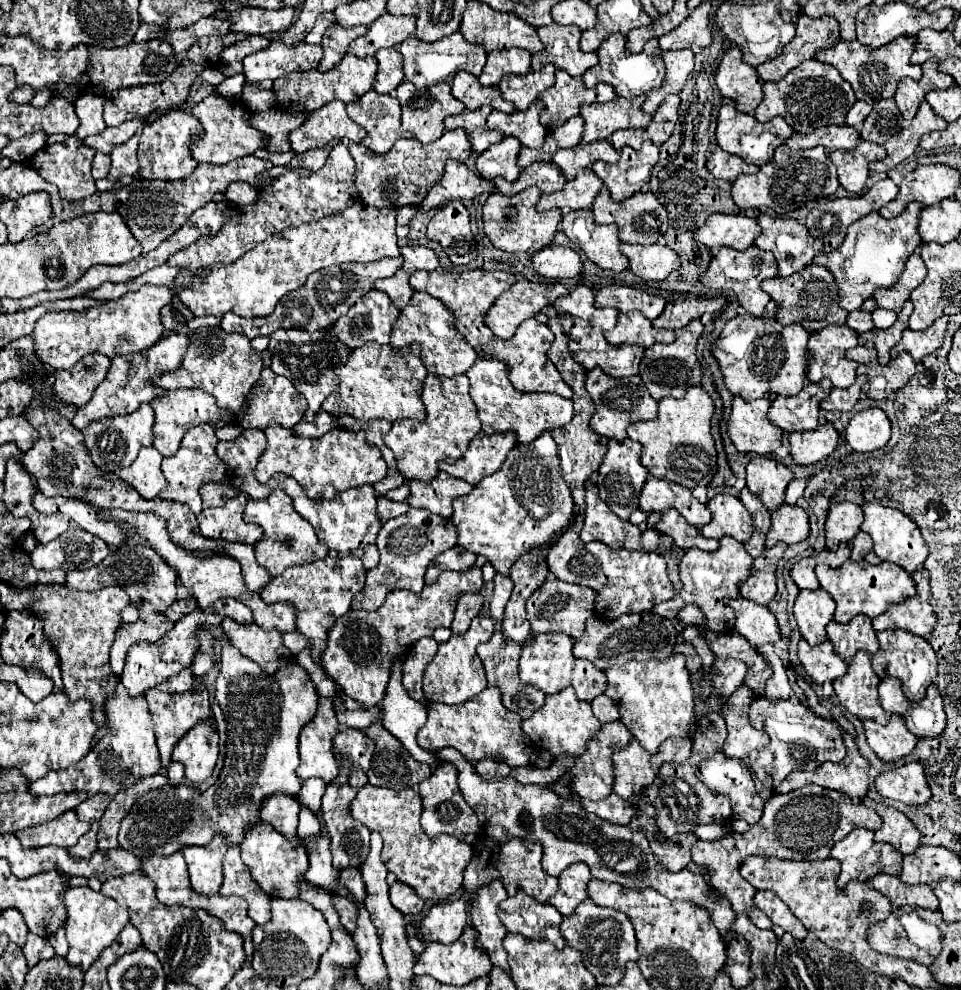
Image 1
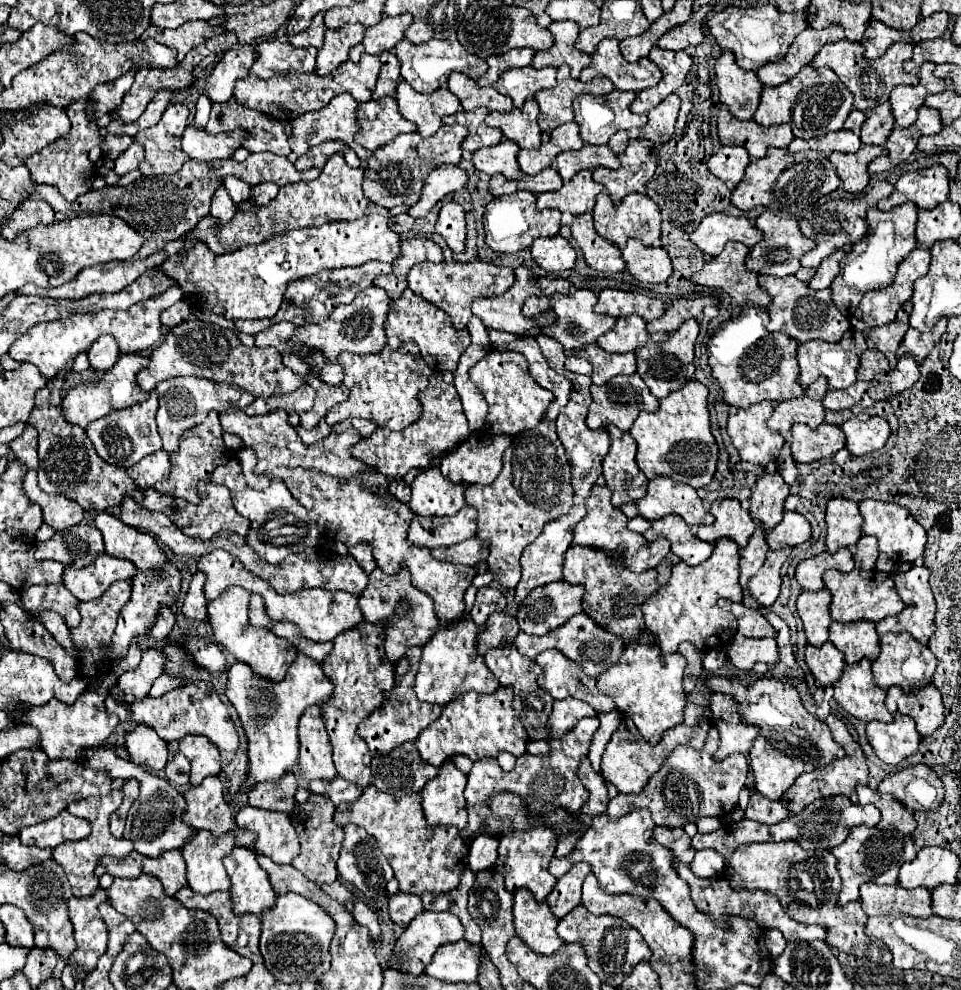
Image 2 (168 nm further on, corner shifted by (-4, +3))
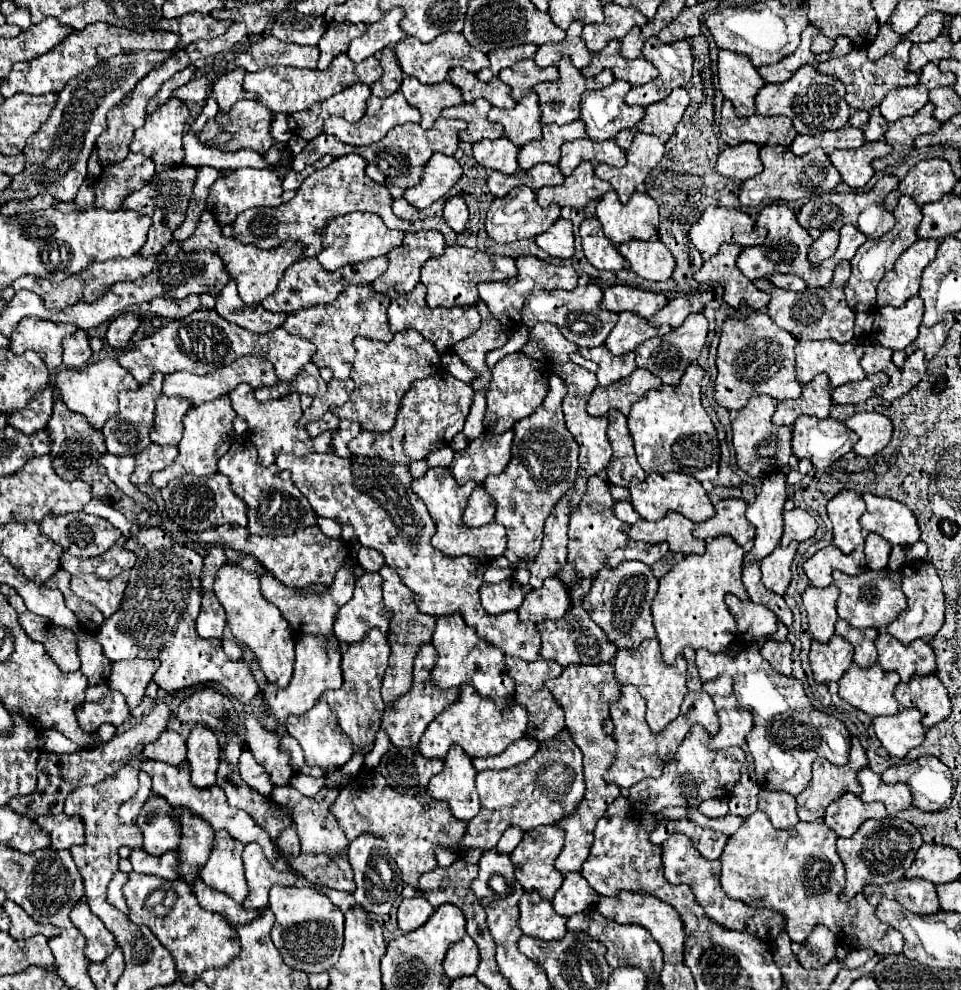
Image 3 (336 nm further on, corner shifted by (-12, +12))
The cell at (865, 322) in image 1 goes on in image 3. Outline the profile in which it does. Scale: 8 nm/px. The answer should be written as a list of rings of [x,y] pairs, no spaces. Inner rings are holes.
[[[916,240],[912,248],[904,250],[904,254],[896,260],[894,268],[880,280],[876,306],[900,306],[910,296],[918,294],[922,270],[934,260],[938,244],[940,242],[936,240]]]

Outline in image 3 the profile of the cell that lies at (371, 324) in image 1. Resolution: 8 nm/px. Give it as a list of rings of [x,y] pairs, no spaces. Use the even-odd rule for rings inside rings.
[[[350,286],[332,304],[318,304],[312,308],[302,308],[298,312],[288,314],[284,320],[282,328],[288,334],[298,334],[306,340],[310,340],[316,346],[312,362],[320,368],[328,366],[334,372],[334,378],[346,380],[352,370],[352,360],[356,354],[355,348],[352,348],[352,340],[356,336],[370,338],[370,340],[382,340],[390,342],[392,332],[388,328],[388,310],[390,298],[384,294],[378,294],[372,290],[372,286]]]

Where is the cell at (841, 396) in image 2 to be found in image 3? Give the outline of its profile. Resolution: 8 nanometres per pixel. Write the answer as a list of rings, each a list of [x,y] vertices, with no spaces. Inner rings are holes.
[[[870,374],[860,382],[844,384],[832,390],[832,400],[836,404],[862,404],[870,396],[874,396],[876,386],[884,386],[888,382],[886,374]]]

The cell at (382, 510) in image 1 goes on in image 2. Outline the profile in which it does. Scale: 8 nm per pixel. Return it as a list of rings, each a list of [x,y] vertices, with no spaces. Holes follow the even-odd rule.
[[[402,479],[392,481],[390,487],[388,487],[388,491],[390,491],[390,495],[394,495],[402,503],[408,503],[410,501],[410,485],[406,485]]]

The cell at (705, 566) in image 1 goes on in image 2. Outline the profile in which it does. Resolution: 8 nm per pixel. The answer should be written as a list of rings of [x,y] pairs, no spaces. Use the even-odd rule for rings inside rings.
[[[718,539],[714,553],[700,565],[690,567],[684,561],[672,567],[672,577],[666,587],[650,597],[642,605],[642,613],[646,619],[646,629],[652,629],[658,637],[658,647],[662,653],[676,653],[682,641],[694,643],[700,651],[708,651],[714,647],[726,647],[730,639],[736,635],[736,617],[730,611],[718,607],[718,599],[726,597],[730,601],[742,601],[740,587],[740,547],[734,539]]]

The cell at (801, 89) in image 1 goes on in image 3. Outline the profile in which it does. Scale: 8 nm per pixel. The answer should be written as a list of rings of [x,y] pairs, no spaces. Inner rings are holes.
[[[812,64],[800,68],[788,82],[764,84],[756,94],[756,110],[762,116],[788,116],[798,134],[818,134],[824,130],[844,128],[850,116],[850,108],[844,100],[844,84],[832,80],[832,76],[820,76]]]

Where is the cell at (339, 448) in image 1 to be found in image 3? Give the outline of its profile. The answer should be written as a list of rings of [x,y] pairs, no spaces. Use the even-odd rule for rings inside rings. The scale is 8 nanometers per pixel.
[[[240,384],[228,396],[232,400],[232,408],[236,410],[236,414],[248,422],[248,436],[256,444],[260,462],[264,466],[274,464],[274,460],[280,452],[294,454],[294,456],[306,456],[310,452],[334,452],[334,448],[332,448],[332,434],[334,432],[328,432],[326,436],[310,438],[304,428],[296,426],[296,420],[300,420],[300,394],[292,392],[284,398],[258,402],[254,398],[254,390],[248,384]]]

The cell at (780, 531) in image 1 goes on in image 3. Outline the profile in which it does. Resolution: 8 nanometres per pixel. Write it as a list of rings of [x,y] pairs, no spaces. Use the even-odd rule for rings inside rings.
[[[800,508],[784,512],[784,534],[780,544],[788,546],[792,540],[804,542],[816,534],[816,520]]]

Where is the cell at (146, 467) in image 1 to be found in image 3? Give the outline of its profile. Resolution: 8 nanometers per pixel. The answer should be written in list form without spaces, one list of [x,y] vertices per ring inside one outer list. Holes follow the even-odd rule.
[[[150,444],[148,448],[144,448],[144,452],[136,454],[136,470],[134,470],[132,478],[130,478],[132,484],[134,486],[146,484],[154,470],[164,470],[176,456],[178,456],[176,446]]]

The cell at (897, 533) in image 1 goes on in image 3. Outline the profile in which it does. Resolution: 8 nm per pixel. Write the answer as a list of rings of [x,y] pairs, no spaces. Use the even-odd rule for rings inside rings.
[[[864,494],[862,498],[866,502],[866,512],[860,518],[864,532],[874,532],[894,546],[912,546],[920,540],[916,518],[902,502],[874,494]]]

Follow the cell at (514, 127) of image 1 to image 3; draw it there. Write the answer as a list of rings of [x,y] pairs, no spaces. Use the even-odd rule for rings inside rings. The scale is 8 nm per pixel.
[[[532,90],[512,110],[492,108],[488,120],[502,124],[504,136],[512,140],[516,146],[524,146],[532,140],[540,140],[542,136],[538,96]]]

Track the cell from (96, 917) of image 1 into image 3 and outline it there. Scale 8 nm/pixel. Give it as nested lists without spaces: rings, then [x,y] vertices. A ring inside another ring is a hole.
[[[80,902],[80,904],[76,904],[76,908],[72,908],[70,922],[86,938],[84,954],[90,962],[106,960],[106,956],[112,954],[112,950],[116,948],[114,936],[108,932],[108,928],[102,924],[102,920],[90,912],[86,902]]]

